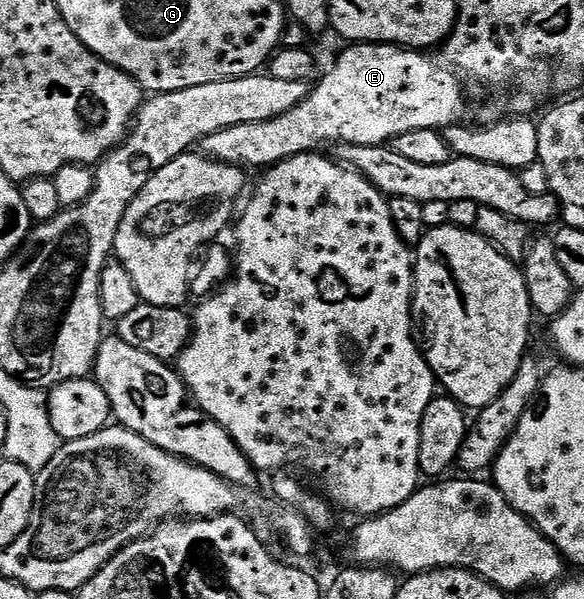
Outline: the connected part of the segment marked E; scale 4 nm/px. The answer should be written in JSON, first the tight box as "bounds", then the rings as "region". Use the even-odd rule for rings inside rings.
{"bounds":[200,43,466,169],"region":[[[350,43],[345,48],[335,59],[334,66],[322,78],[317,78],[318,85],[316,81],[310,94],[292,111],[276,119],[224,127],[224,131],[216,131],[216,135],[208,135],[200,142],[201,152],[214,161],[224,162],[225,165],[251,165],[258,169],[261,165],[271,167],[289,160],[290,157],[317,150],[317,145],[326,145],[329,141],[343,145],[386,145],[393,142],[396,135],[404,135],[404,131],[443,131],[449,125],[457,125],[463,120],[466,97],[462,94],[461,83],[458,82],[459,74],[453,68],[445,64],[437,65],[432,58],[426,57],[430,55],[425,52],[401,45]]]}

